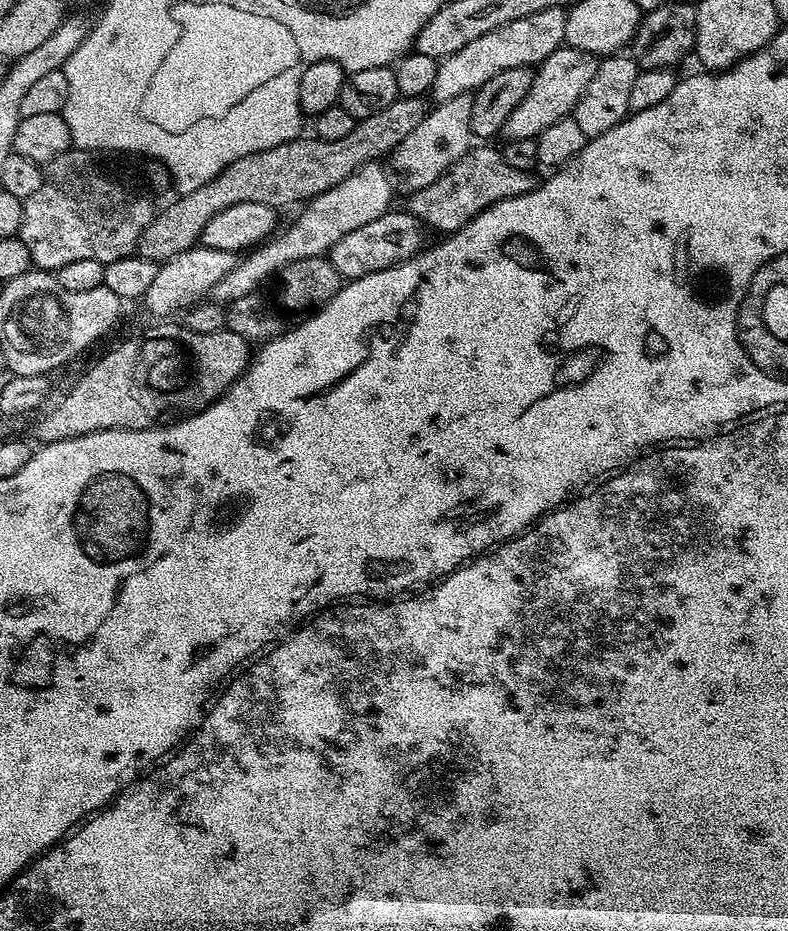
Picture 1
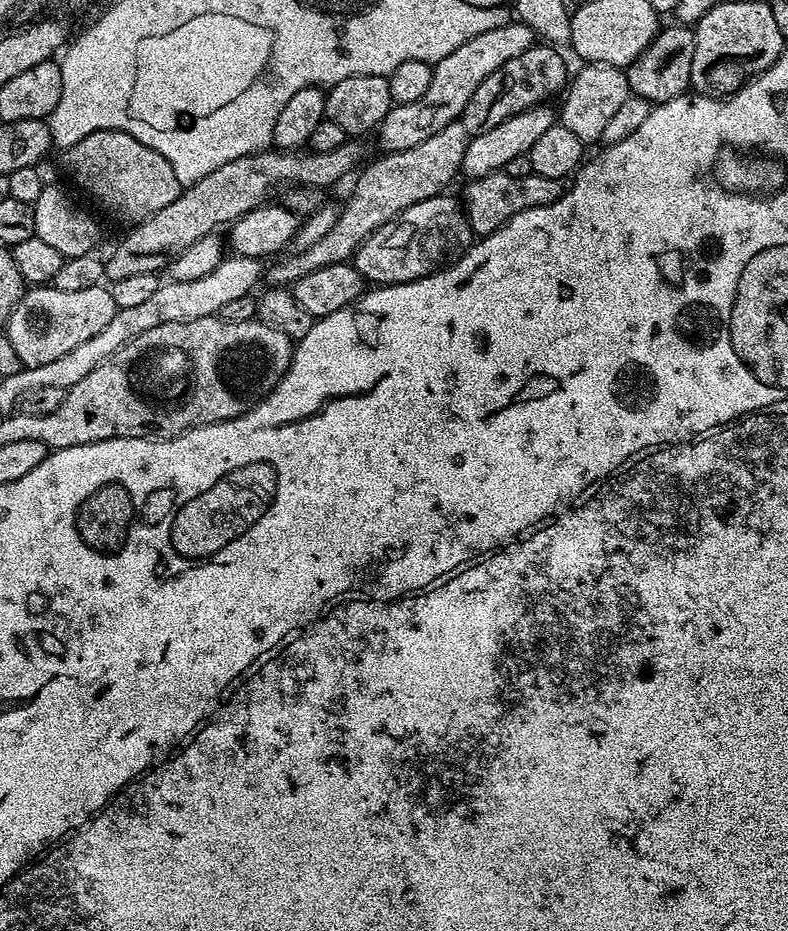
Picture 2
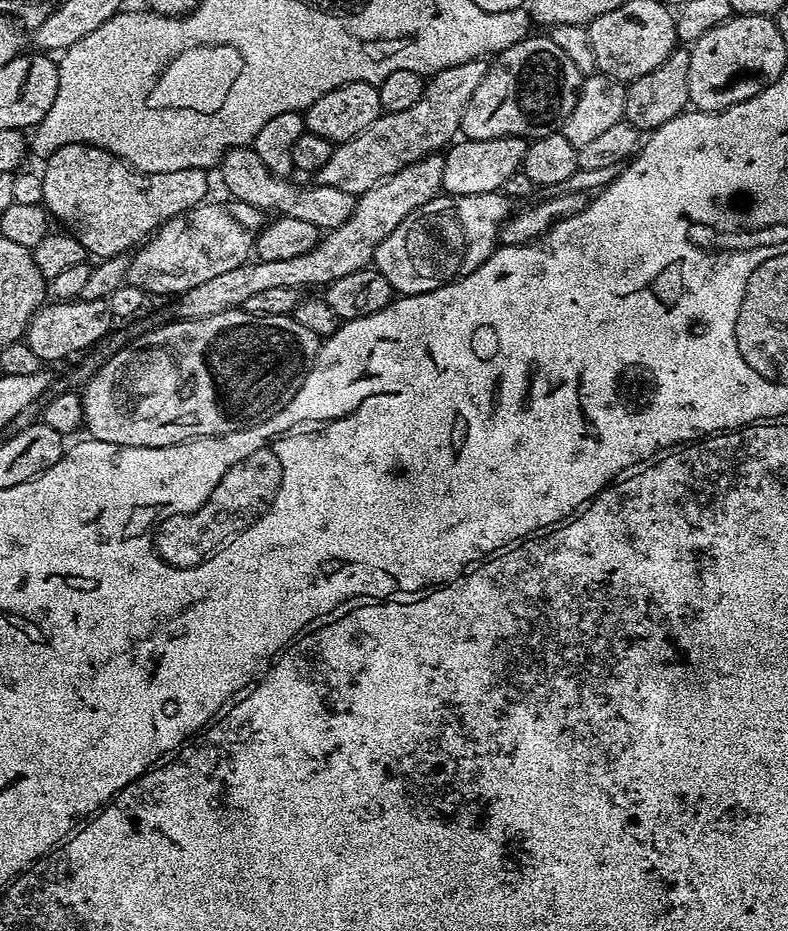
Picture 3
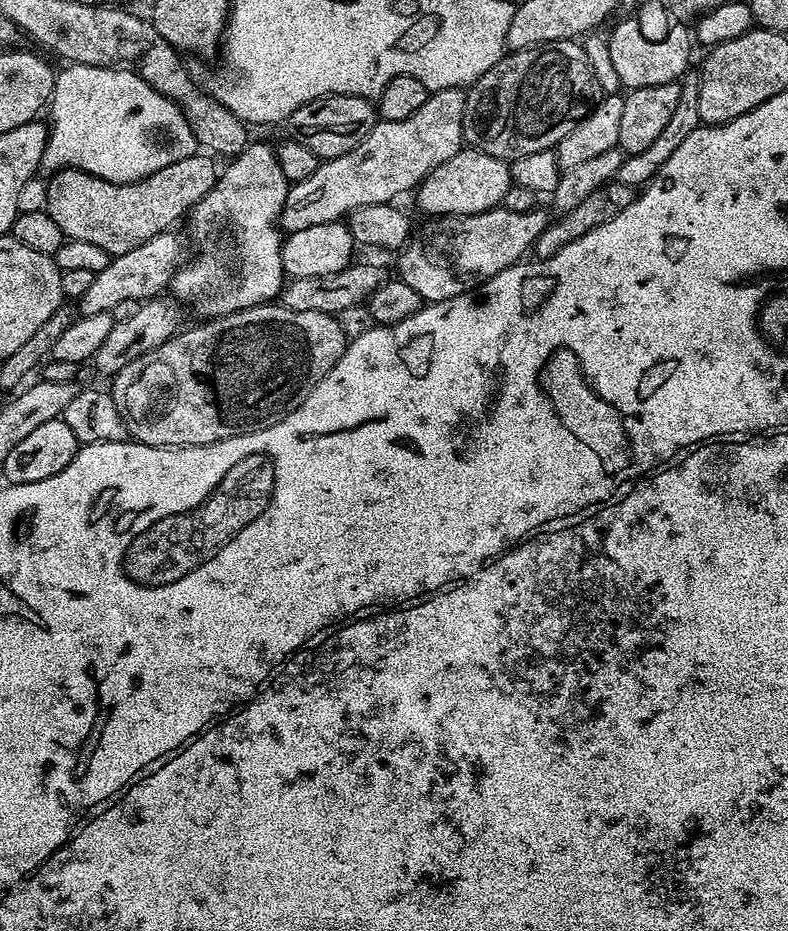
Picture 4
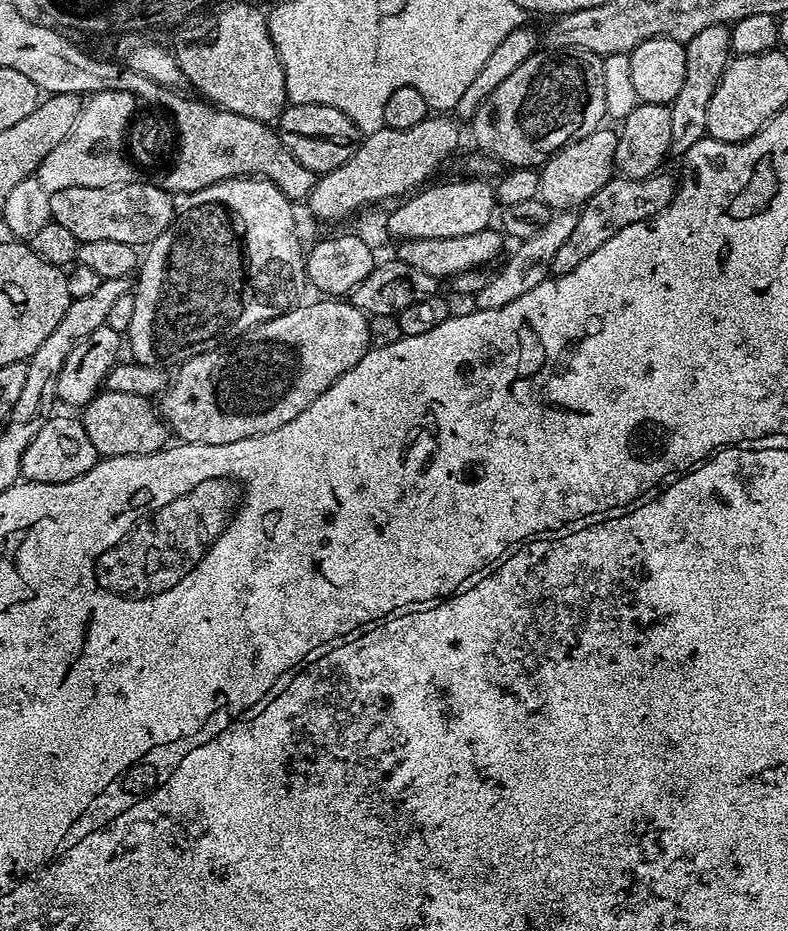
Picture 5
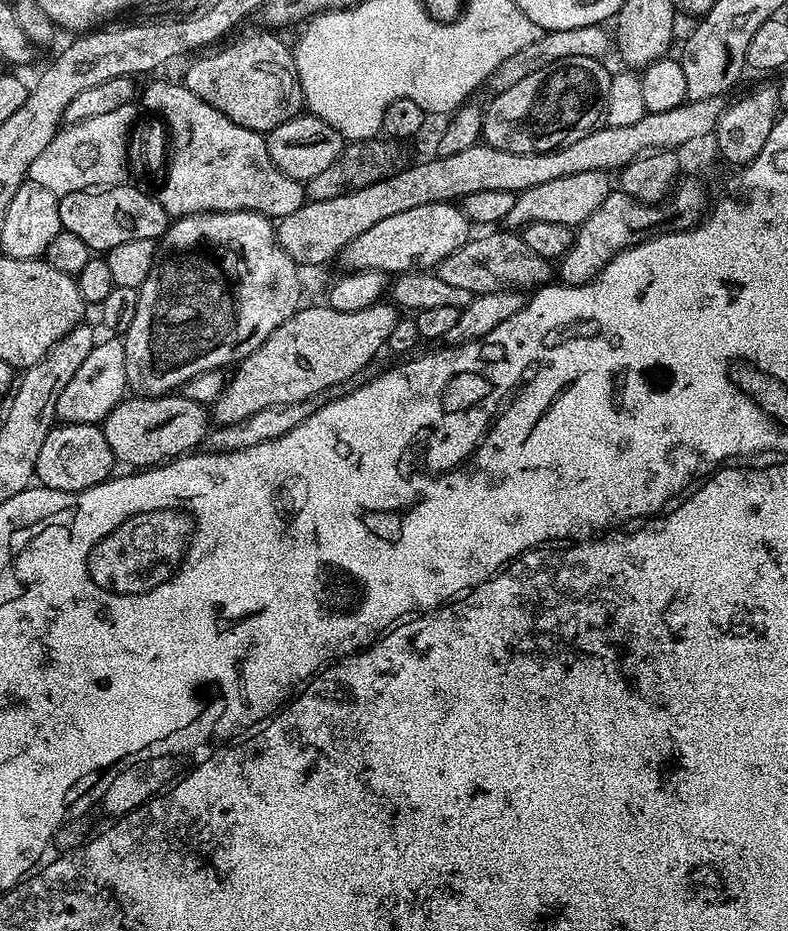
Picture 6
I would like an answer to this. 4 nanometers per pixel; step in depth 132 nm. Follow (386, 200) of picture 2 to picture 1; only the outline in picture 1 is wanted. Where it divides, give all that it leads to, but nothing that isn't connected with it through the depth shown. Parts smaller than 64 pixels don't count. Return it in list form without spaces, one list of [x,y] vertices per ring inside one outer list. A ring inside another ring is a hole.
[[[459,95],[456,98],[439,101],[427,115],[402,138],[402,142],[390,153],[391,171],[395,179],[405,188],[405,193],[411,194],[422,190],[422,186],[430,186],[430,182],[438,182],[458,158],[467,154],[470,147],[472,127],[470,114],[473,113],[473,95]]]

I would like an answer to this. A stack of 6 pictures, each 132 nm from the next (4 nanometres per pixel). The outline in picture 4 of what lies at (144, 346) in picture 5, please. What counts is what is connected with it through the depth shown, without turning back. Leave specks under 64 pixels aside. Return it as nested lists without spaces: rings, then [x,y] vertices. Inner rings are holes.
[[[249,142],[238,155],[231,157],[225,164],[228,165],[225,168],[223,165],[210,194],[203,196],[190,213],[192,236],[200,247],[200,253],[189,264],[188,261],[181,263],[172,275],[170,285],[171,295],[177,301],[185,305],[193,304],[204,318],[229,316],[241,312],[243,308],[253,308],[275,301],[286,285],[286,273],[280,257],[282,232],[278,221],[290,182],[286,174],[282,174],[275,147],[271,143],[268,145]]]

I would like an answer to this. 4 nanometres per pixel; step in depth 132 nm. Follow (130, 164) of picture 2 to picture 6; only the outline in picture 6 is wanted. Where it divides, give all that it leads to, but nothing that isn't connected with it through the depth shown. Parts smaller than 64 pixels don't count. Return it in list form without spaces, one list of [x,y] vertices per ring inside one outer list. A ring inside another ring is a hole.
[[[120,184],[116,188],[102,188],[86,192],[66,194],[58,199],[58,218],[63,231],[82,238],[93,253],[106,254],[114,246],[131,240],[155,240],[168,231],[170,217],[162,210],[159,199],[145,189],[131,184]]]

